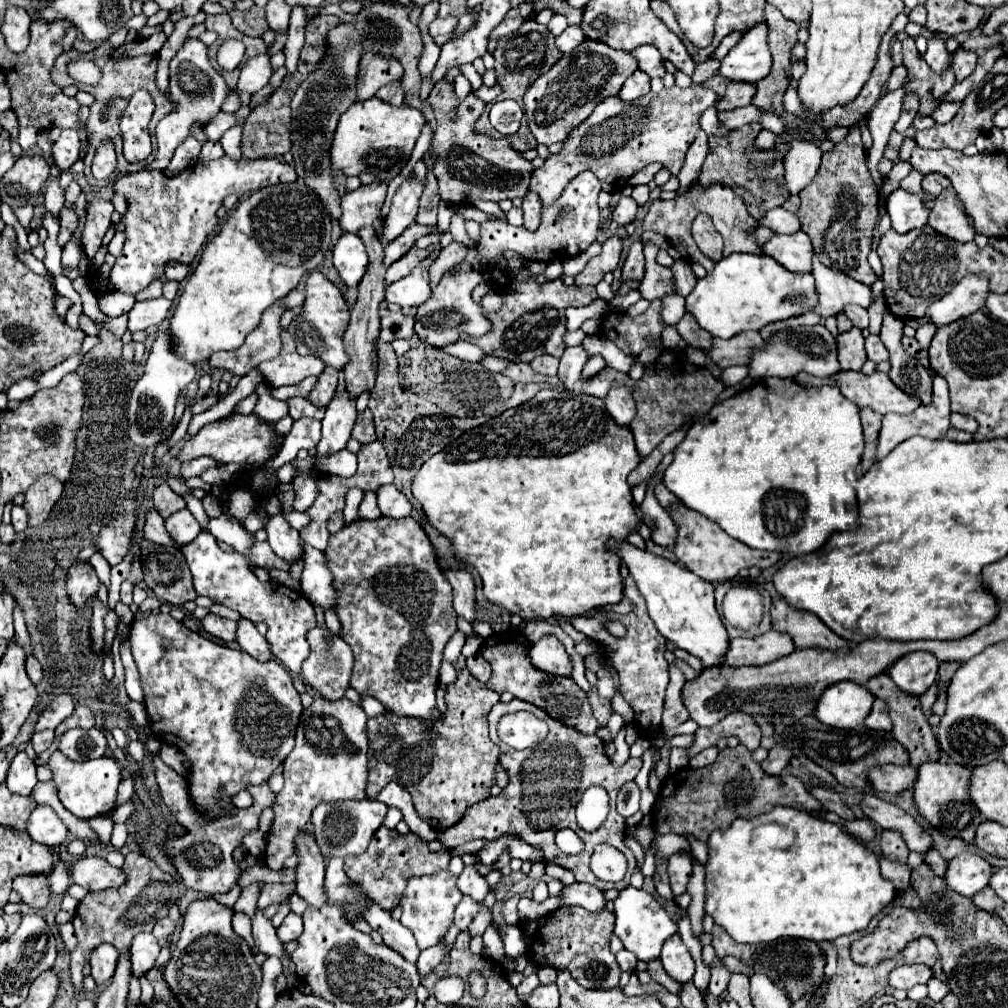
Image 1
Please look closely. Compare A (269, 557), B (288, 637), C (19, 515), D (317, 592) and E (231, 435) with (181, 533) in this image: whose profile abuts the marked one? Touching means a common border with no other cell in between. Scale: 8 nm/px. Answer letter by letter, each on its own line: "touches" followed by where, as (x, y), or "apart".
A: apart
B: touches (193, 540)
C: apart
D: apart
E: apart

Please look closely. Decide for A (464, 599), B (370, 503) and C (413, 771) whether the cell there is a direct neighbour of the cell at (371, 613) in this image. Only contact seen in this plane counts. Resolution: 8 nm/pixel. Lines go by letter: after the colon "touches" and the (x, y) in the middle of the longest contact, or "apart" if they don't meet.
A: touches (452, 591)
B: touches (370, 519)
C: touches (412, 717)

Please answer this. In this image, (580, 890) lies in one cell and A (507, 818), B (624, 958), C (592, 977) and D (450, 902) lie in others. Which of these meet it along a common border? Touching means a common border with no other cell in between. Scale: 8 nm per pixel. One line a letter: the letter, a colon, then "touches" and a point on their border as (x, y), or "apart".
A: touches (592, 885)
B: apart
C: touches (583, 908)
D: apart

